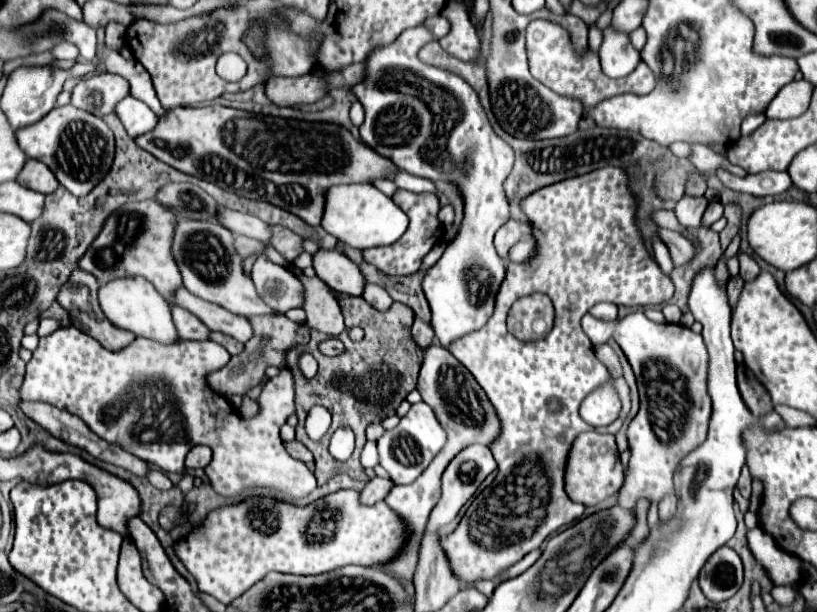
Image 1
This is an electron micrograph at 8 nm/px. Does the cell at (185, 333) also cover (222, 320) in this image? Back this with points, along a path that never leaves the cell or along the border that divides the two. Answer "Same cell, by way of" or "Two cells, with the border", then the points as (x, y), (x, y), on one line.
Two cells, with the border (177, 306), (183, 307), (184, 309), (191, 311), (194, 315), (200, 317), (201, 322), (207, 324), (207, 326), (213, 332)

